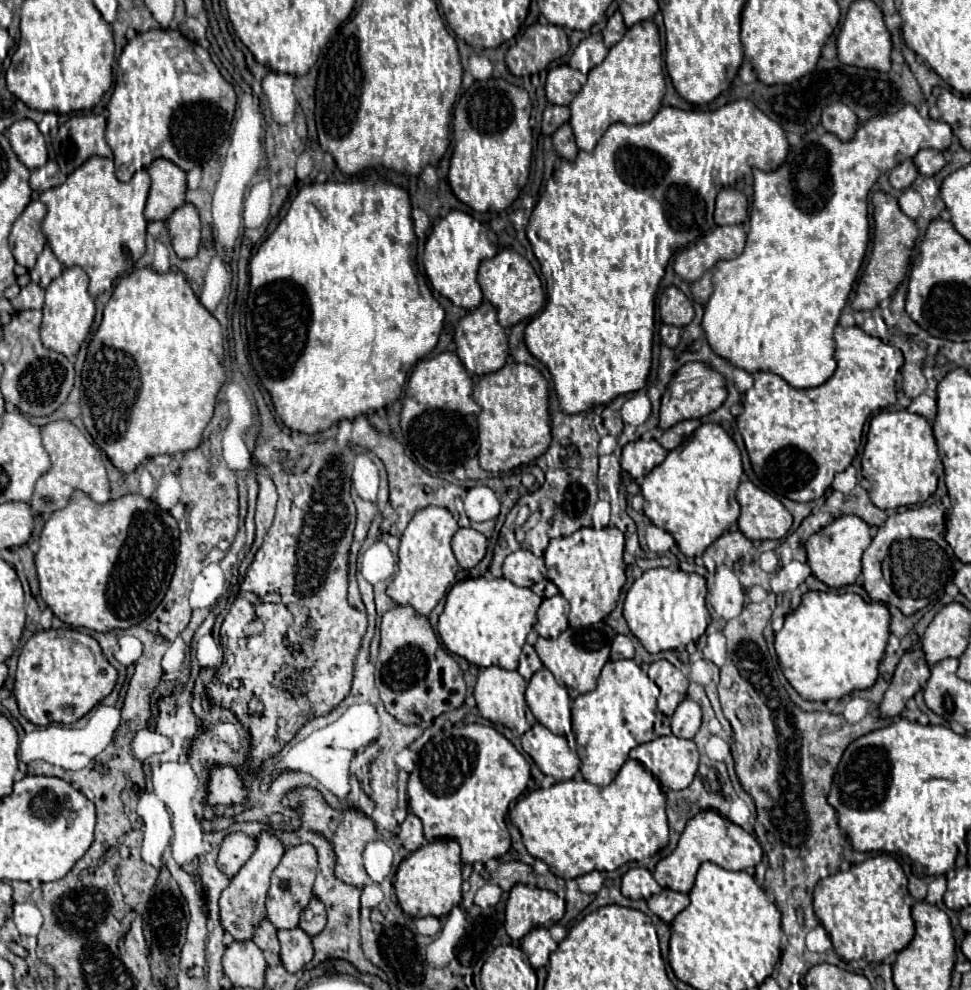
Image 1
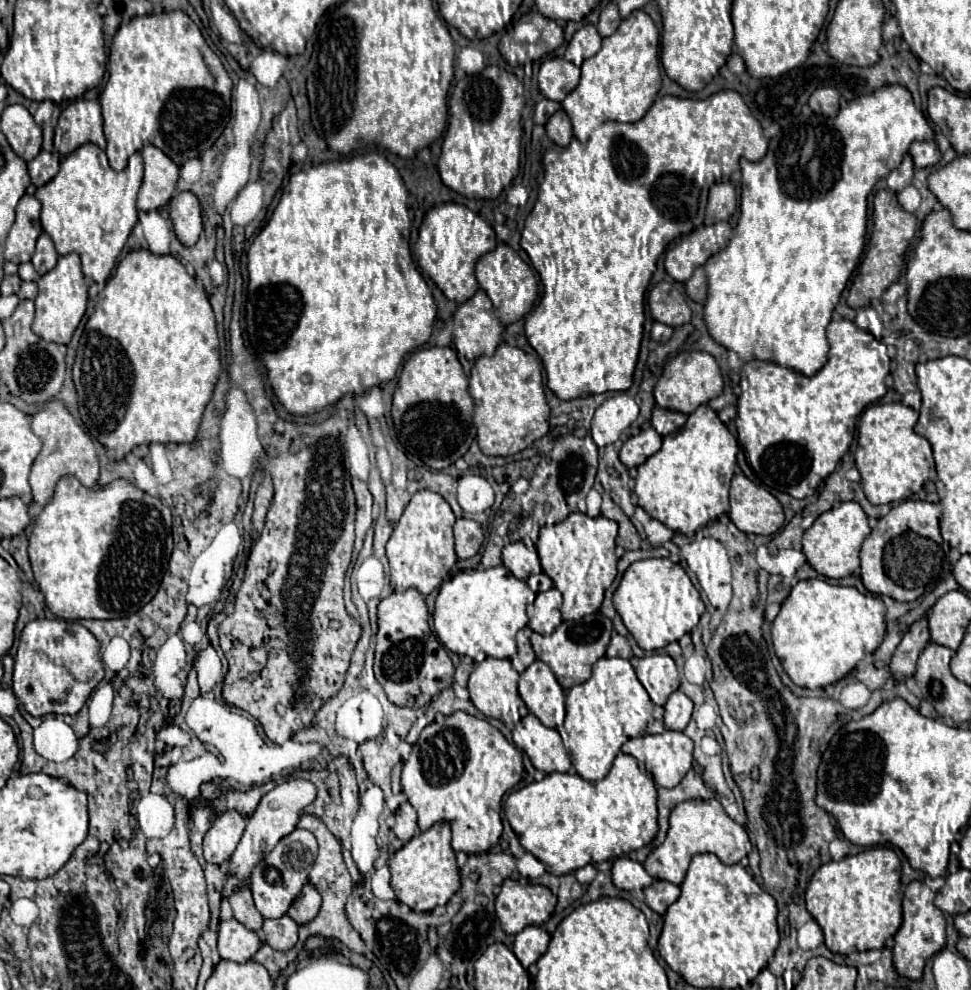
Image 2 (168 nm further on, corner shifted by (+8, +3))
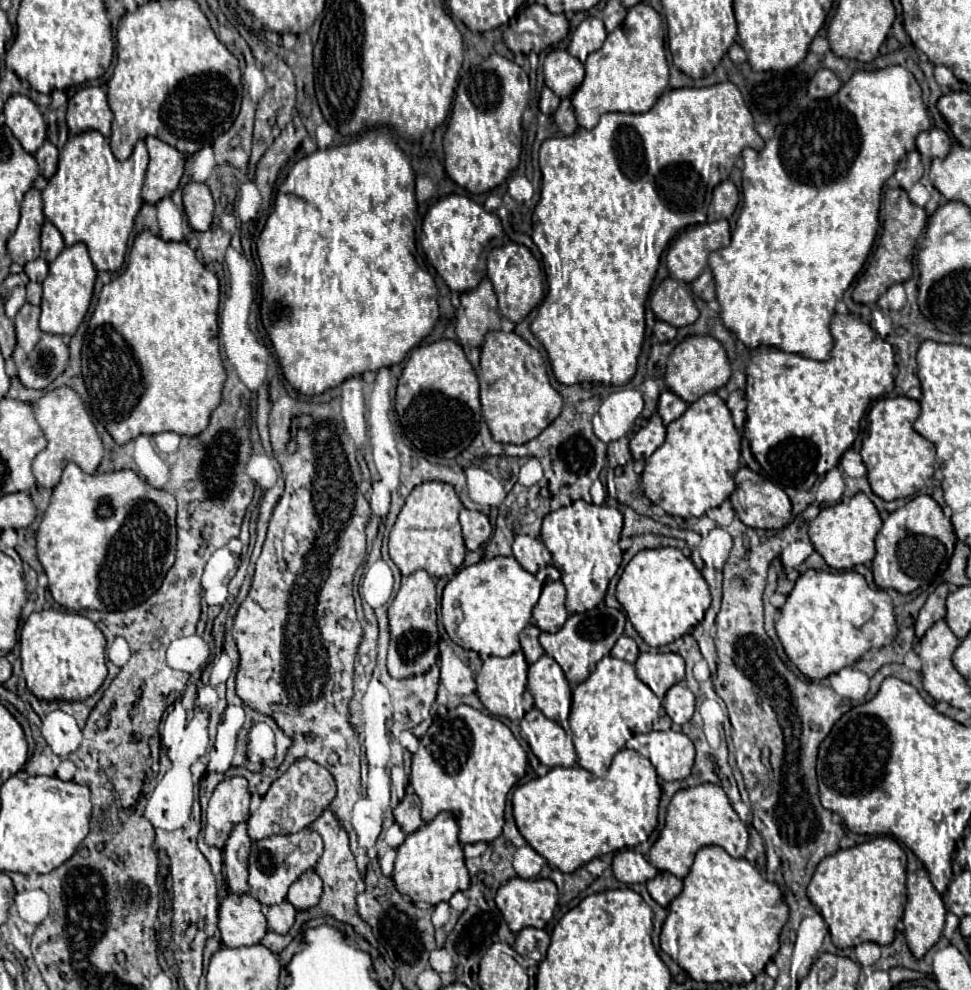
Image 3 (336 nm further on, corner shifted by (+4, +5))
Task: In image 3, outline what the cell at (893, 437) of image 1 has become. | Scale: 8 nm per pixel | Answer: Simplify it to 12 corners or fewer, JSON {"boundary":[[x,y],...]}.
{"boundary":[[886,397],[862,433],[868,481],[884,501],[918,493],[936,447],[914,431],[920,403]]}

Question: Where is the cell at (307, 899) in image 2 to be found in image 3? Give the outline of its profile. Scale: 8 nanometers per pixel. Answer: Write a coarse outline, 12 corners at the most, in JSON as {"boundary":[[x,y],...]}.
{"boundary":[[306,871],[288,891],[296,911],[318,905],[322,879]]}

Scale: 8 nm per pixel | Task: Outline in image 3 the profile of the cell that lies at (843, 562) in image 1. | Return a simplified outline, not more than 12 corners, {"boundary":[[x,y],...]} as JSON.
{"boundary":[[864,493],[824,507],[808,535],[828,567],[874,559],[882,519]]}

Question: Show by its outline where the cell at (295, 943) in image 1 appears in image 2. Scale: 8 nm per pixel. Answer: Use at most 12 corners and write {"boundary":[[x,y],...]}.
{"boundary":[[288,915],[264,919],[266,943],[288,951],[298,941],[298,925]]}

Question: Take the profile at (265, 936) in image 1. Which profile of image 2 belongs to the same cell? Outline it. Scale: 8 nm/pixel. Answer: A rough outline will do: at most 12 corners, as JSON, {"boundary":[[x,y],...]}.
{"boundary":[[248,885],[234,891],[234,919],[252,931],[262,929],[262,915],[254,907]]}

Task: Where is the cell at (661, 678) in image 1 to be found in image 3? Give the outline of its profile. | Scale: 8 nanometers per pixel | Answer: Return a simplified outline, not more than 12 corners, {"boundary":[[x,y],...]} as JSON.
{"boundary":[[640,653],[638,677],[664,699],[684,681],[678,653]]}

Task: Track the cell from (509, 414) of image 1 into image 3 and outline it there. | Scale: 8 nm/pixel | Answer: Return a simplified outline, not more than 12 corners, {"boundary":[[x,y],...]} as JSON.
{"boundary":[[516,333],[480,348],[481,411],[496,443],[524,445],[562,397]]}

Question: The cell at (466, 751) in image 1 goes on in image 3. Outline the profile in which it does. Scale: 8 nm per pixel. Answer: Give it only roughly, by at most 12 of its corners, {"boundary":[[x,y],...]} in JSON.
{"boundary":[[468,705],[434,717],[410,785],[460,843],[502,835],[526,753]]}

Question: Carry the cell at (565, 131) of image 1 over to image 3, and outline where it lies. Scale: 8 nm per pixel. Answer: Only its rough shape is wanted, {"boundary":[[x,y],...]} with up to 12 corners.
{"boundary":[[562,99],[554,123],[564,135],[578,129],[570,99]]}

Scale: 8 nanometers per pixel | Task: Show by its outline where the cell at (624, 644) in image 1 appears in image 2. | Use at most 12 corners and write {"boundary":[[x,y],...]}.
{"boundary":[[614,633],[606,657],[630,659],[626,637]]}

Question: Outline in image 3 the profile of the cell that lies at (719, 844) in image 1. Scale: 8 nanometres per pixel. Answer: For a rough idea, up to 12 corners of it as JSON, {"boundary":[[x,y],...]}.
{"boundary":[[718,785],[676,793],[648,861],[684,879],[720,845],[744,857],[748,827]]}

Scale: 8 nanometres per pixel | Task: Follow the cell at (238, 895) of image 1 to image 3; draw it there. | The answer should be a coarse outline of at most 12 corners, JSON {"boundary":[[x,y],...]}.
{"boundary":[[302,759],[270,785],[248,835],[298,833],[336,797],[332,775]]}

